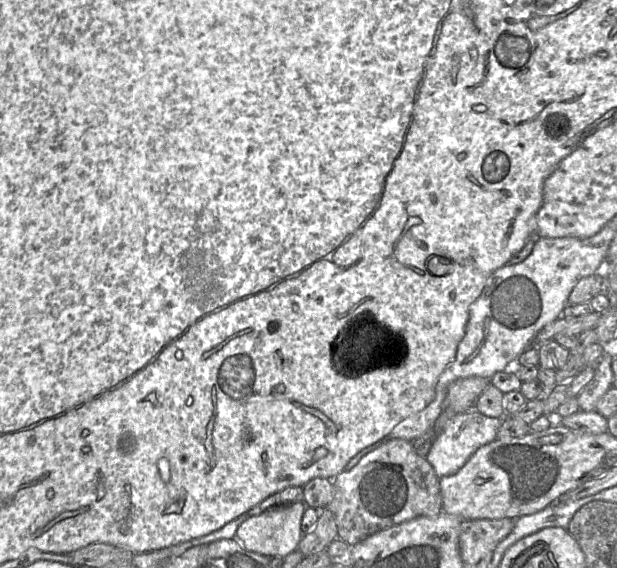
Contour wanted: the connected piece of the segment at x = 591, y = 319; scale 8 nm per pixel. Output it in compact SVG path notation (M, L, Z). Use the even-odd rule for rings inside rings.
M591 312L579 316L560 317L544 326L535 336L533 345L554 339L558 334L576 335L588 329L595 329L601 313Z

